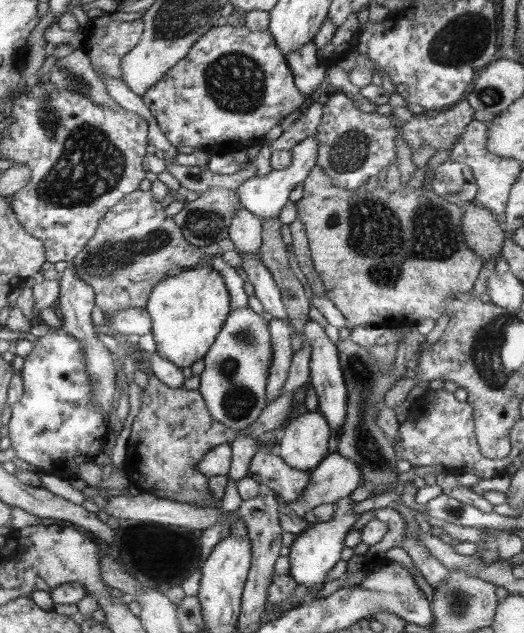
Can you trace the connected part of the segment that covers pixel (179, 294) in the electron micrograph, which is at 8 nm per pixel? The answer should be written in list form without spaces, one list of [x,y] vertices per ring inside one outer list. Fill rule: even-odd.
[[[204,263],[163,279],[153,288],[146,310],[152,320],[156,353],[182,369],[204,359],[216,343],[216,334],[221,333],[230,316],[230,298],[220,272]]]

